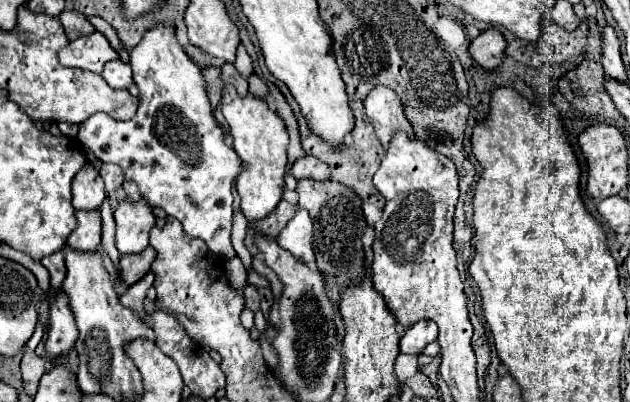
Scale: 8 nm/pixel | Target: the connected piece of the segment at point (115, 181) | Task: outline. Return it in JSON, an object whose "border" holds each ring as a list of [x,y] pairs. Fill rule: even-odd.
{"border":[[[103,164],[103,168],[101,168],[101,178],[105,180],[105,190],[107,190],[107,192],[113,192],[113,190],[121,188],[121,184],[123,184],[121,168],[115,166],[115,164]]]}

